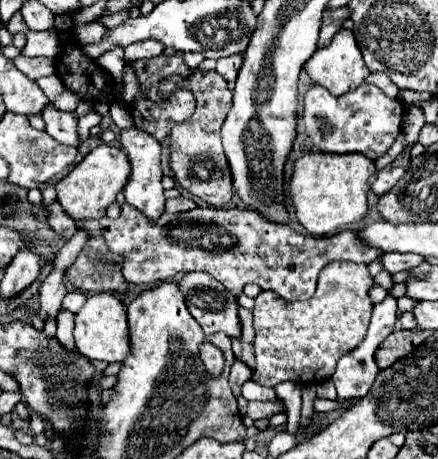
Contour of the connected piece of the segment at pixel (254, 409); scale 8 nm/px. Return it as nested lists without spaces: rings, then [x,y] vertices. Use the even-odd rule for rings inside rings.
[[[277,400],[277,402],[249,402],[247,414],[253,420],[259,420],[259,418],[267,418],[267,416],[275,414],[275,410],[279,410],[279,406],[283,406],[281,400]]]

